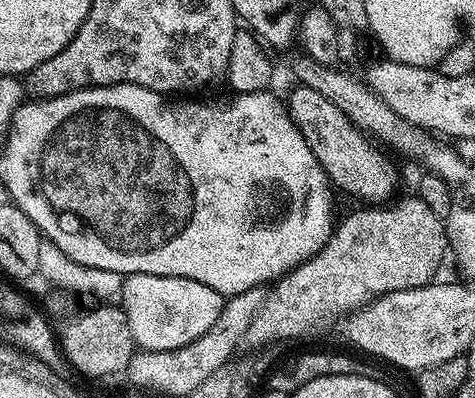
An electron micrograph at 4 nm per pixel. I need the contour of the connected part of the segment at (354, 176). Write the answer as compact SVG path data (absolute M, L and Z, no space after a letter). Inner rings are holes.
M296 86L291 99L286 100L291 119L299 127L313 155L317 157L327 178L336 188L339 187L347 195L352 195L363 205L383 205L392 198L391 194L399 187L399 171L382 146L376 145L364 132L360 131L333 101L321 97L317 89Z

